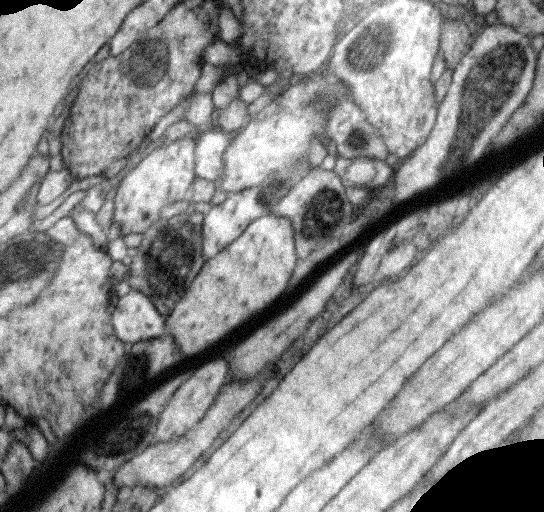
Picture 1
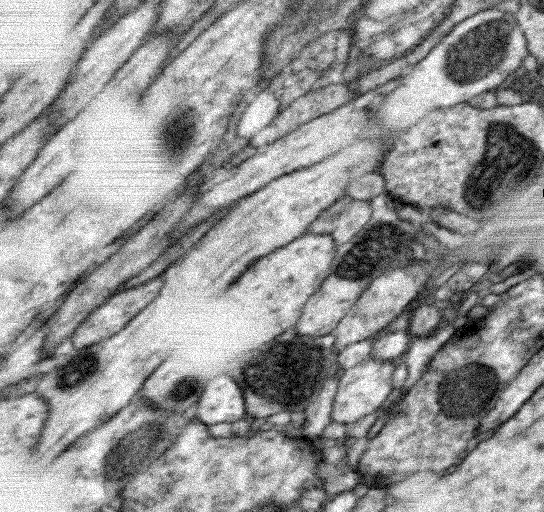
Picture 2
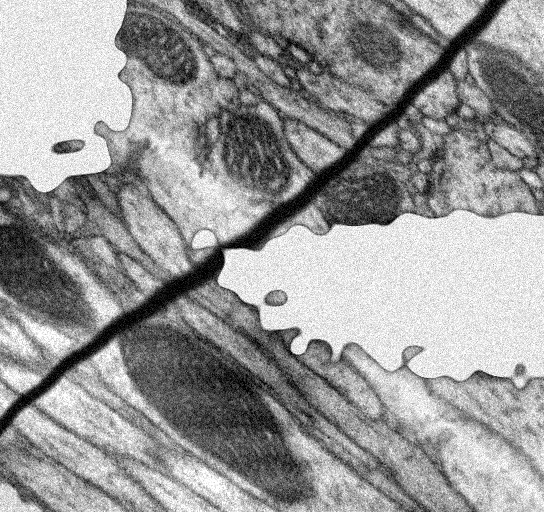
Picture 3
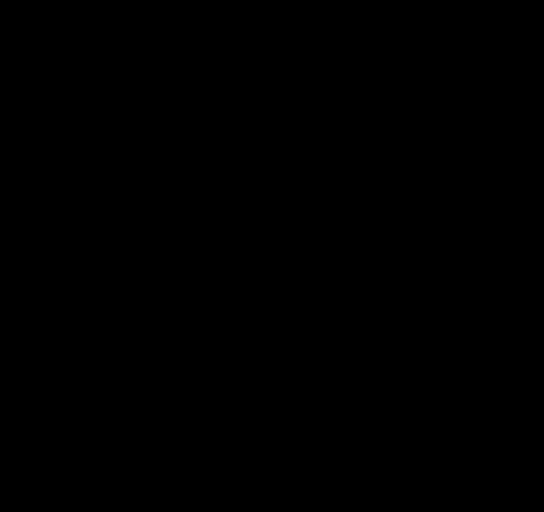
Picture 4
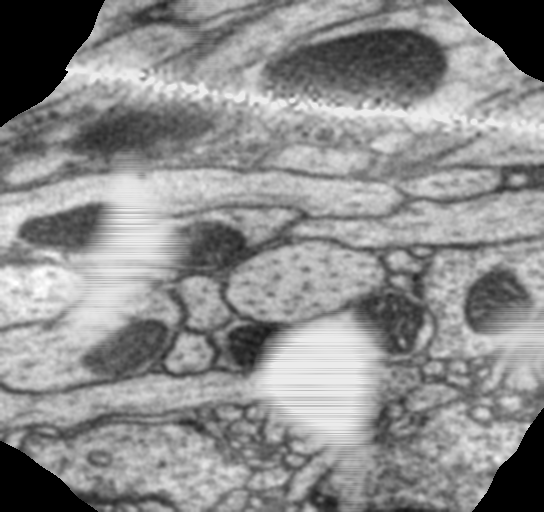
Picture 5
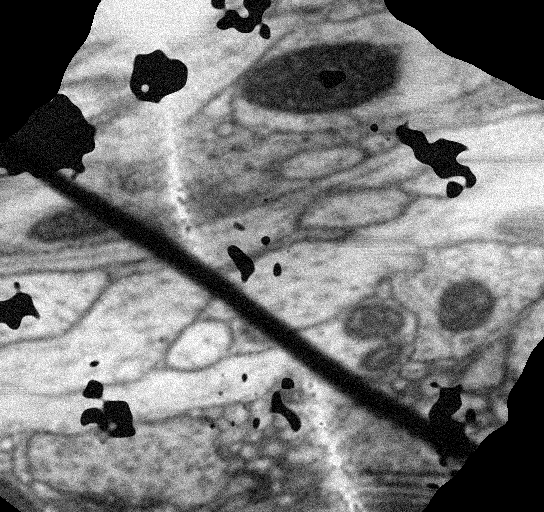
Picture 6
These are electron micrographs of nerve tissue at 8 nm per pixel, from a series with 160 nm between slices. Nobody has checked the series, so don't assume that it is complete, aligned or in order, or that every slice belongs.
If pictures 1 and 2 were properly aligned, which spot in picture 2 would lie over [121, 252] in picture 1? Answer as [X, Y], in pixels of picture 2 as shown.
[287, 418]

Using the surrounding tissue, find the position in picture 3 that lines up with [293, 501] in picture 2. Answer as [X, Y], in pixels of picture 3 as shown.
[493, 178]

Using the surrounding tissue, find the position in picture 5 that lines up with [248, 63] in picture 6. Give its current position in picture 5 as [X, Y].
[252, 63]

